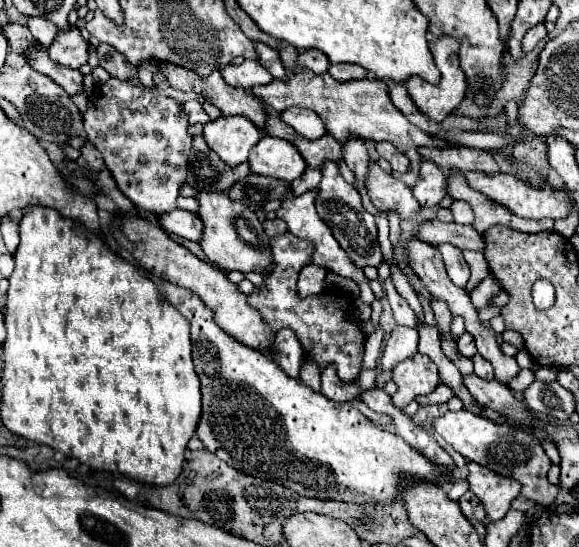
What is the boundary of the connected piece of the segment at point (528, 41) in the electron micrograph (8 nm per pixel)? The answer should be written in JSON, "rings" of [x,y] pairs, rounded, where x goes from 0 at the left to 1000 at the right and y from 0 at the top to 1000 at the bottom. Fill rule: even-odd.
{"rings":[[[926,44],[922,51],[915,51],[915,55],[908,59],[908,66],[902,69],[902,91],[905,91],[905,99],[912,99],[940,66],[943,66],[940,44]]]}

